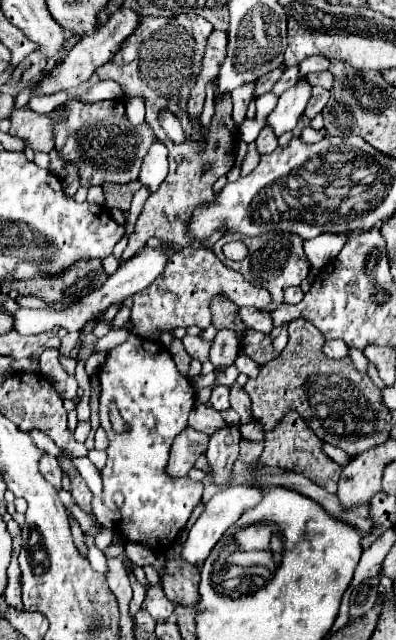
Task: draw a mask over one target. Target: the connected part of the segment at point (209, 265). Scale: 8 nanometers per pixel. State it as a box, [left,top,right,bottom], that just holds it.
[133,247,271,337]

